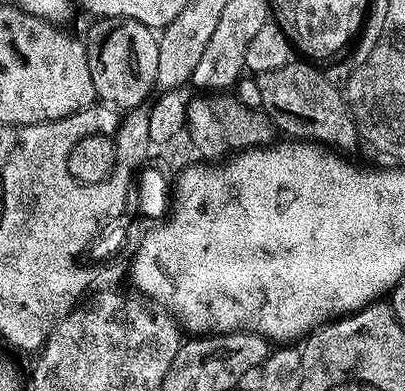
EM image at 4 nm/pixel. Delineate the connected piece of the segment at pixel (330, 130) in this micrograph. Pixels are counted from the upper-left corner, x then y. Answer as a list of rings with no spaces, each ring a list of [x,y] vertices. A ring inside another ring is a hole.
[[[293,59],[286,67],[255,74],[258,92],[262,95],[262,109],[280,129],[285,138],[314,141],[336,151],[349,151],[358,142],[356,123],[345,94],[315,64],[304,59]]]

